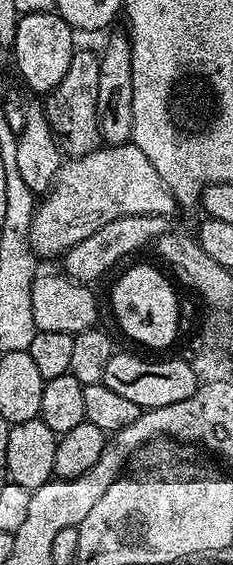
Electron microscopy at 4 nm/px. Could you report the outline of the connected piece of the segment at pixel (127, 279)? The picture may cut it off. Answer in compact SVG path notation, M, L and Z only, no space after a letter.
M139 263L136 267L129 268L111 287L111 311L115 314L120 329L133 342L140 343L143 347L167 347L181 335L180 296L175 295L176 284L164 275L147 263Z

